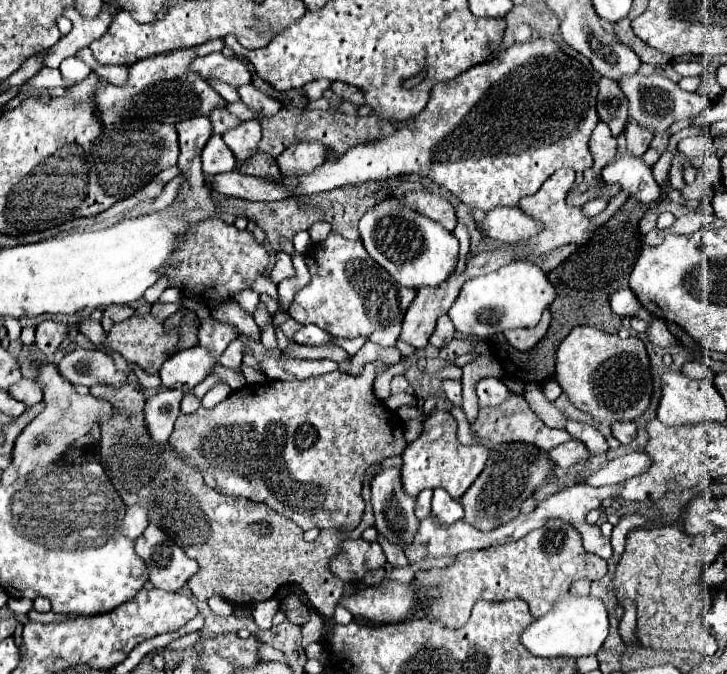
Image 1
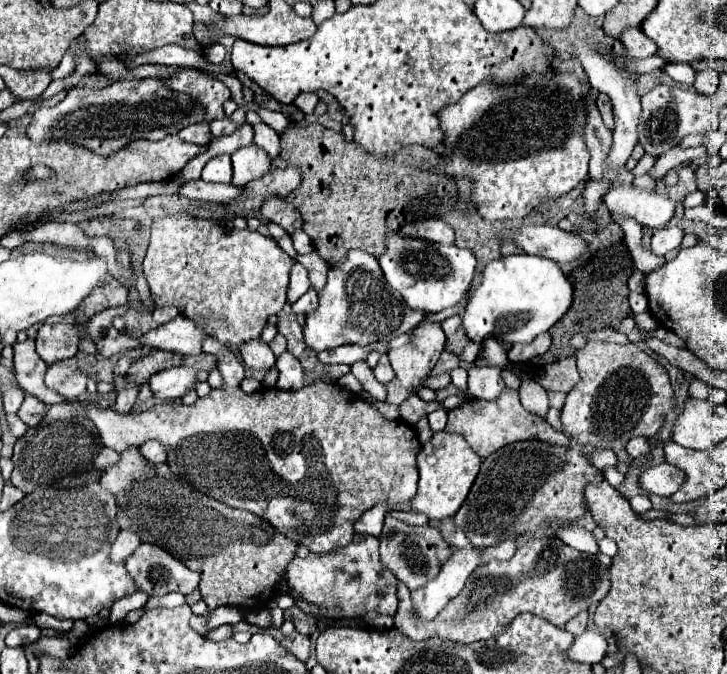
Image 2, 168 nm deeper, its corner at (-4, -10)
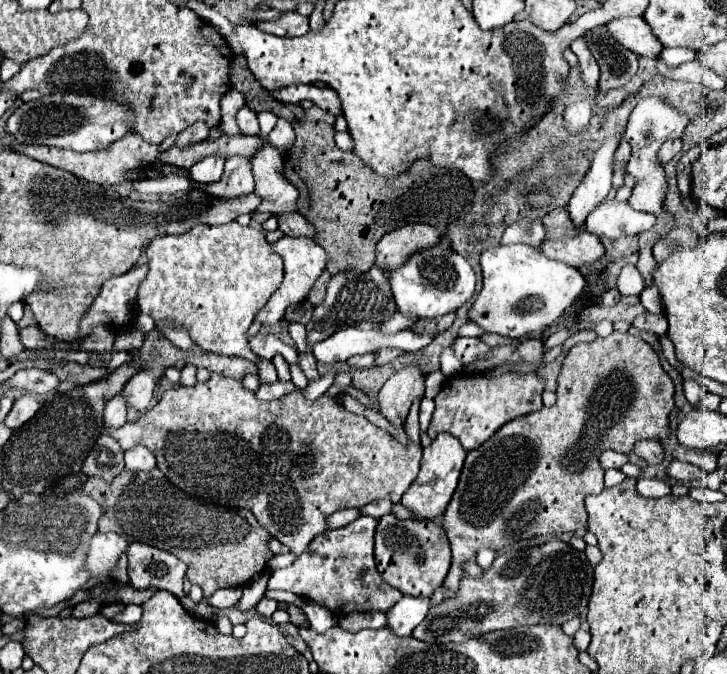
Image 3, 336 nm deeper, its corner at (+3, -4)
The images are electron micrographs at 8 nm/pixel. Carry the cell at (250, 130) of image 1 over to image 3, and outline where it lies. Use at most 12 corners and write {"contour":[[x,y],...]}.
{"contour":[[226,160],[216,184],[198,184],[216,198],[226,200],[254,192],[250,160]]}

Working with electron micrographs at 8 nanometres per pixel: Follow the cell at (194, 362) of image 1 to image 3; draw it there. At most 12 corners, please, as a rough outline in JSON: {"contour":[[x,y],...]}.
{"contour":[[140,370],[122,390],[126,406],[144,412],[152,400],[152,370]]}

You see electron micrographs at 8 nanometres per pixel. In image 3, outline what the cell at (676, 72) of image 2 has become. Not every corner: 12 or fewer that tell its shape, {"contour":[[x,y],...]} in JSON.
{"contour":[[664,48],[660,58],[668,66],[698,58],[688,48]]}

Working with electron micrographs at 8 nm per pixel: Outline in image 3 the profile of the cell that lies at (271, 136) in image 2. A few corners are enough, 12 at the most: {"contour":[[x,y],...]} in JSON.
{"contour":[[264,144],[252,158],[258,212],[296,212],[284,158]]}

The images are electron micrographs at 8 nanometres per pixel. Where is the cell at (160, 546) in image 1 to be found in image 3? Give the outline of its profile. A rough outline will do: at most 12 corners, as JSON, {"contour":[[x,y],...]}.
{"contour":[[128,546],[134,588],[182,598],[186,564],[166,550]]}

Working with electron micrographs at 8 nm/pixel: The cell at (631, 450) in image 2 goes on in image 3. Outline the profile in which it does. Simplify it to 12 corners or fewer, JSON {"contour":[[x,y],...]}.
{"contour":[[638,442],[634,452],[648,464],[658,466],[664,460],[660,442]]}

